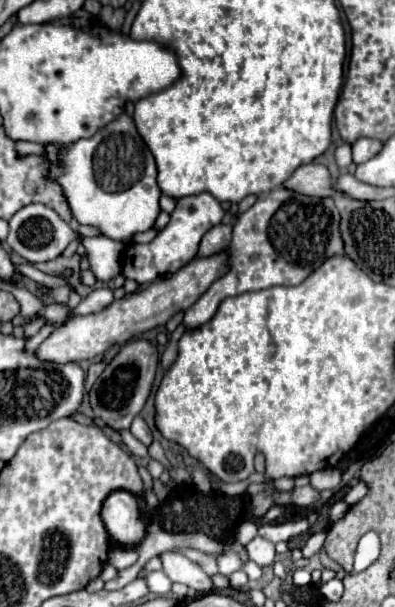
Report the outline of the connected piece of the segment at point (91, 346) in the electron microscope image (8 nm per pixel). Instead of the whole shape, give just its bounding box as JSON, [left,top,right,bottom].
[36,253,228,363]

